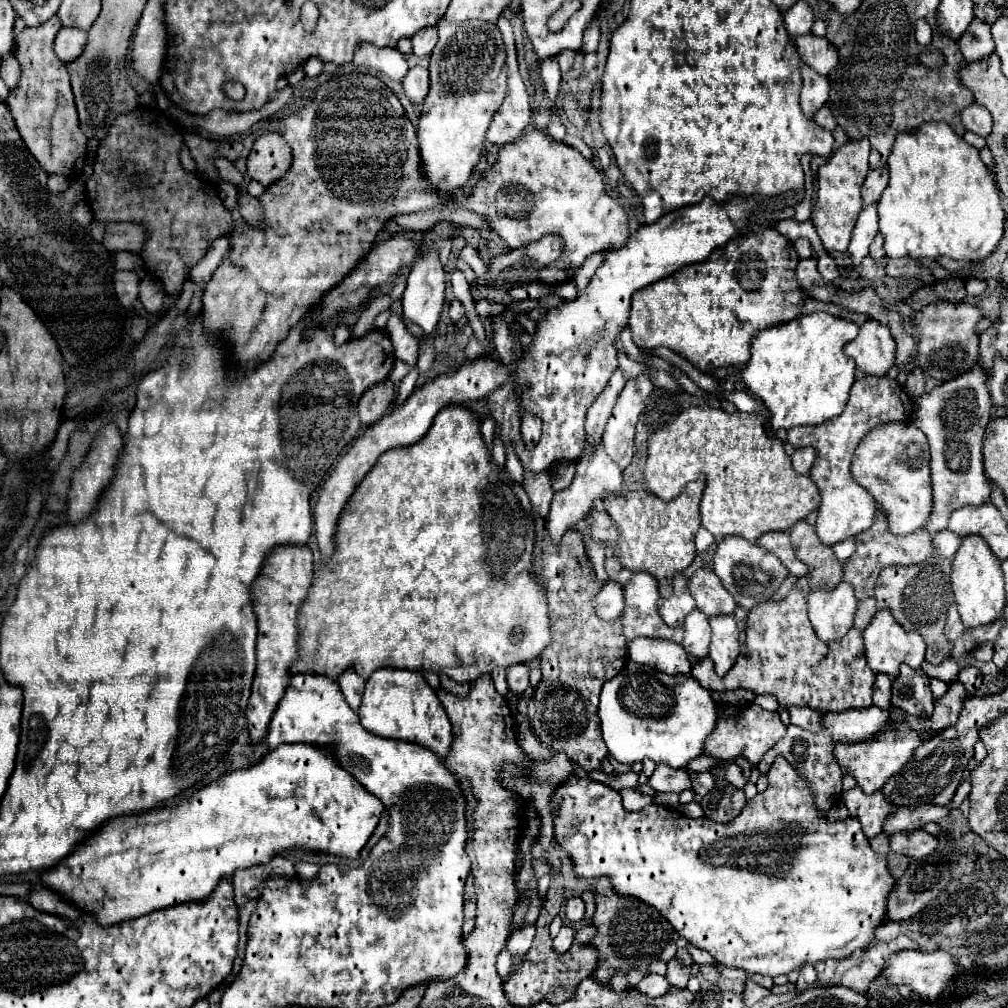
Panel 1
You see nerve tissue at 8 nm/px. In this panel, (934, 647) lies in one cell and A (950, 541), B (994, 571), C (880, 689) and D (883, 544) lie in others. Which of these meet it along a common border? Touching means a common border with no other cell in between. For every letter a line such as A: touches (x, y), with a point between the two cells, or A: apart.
A: touches (942, 557)
B: touches (951, 583)
C: apart
D: touches (897, 565)

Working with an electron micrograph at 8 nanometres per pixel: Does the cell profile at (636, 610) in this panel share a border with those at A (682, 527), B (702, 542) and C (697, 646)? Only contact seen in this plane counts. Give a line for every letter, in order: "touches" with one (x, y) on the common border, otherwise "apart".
A: touches (652, 577)
B: apart
C: touches (682, 634)

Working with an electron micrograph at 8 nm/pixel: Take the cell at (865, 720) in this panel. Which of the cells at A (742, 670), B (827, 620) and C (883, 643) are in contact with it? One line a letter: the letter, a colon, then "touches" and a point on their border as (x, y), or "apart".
A: touches (847, 710)
B: apart
C: apart

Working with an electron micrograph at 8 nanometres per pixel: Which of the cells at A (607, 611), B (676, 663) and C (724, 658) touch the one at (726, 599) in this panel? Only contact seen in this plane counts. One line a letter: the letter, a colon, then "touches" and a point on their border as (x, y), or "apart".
A: apart
B: apart
C: touches (722, 613)

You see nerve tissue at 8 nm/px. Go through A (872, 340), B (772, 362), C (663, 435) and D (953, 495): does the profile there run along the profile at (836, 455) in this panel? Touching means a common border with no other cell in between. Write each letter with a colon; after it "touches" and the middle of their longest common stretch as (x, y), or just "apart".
A: touches (873, 375)
B: touches (832, 416)
C: touches (816, 487)
D: touches (912, 412)

